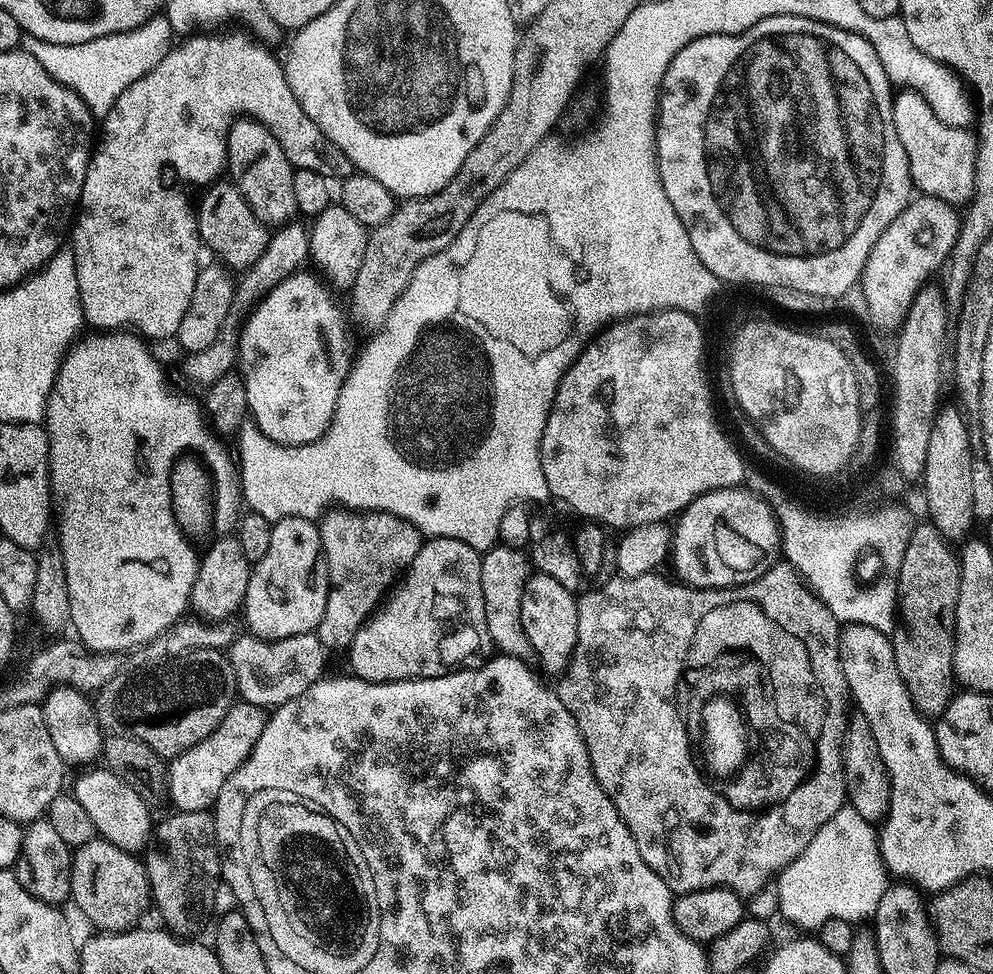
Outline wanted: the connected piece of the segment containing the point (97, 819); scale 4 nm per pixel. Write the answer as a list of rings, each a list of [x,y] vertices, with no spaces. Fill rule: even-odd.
[[[99,767],[81,771],[84,773],[77,778],[74,789],[76,800],[82,802],[82,810],[90,814],[90,822],[94,822],[99,839],[133,854],[140,854],[140,851],[143,853],[154,836],[153,809],[124,777],[108,771],[107,767]]]

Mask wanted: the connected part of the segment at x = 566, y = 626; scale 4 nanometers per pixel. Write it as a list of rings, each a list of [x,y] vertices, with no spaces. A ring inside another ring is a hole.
[[[533,571],[522,590],[522,630],[530,638],[535,657],[542,660],[546,671],[560,674],[567,669],[578,638],[577,597],[550,574]]]

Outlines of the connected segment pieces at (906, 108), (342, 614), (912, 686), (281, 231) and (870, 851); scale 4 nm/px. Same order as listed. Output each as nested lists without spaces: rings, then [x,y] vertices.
[[[897,91],[892,113],[898,142],[902,142],[902,150],[906,150],[913,185],[928,195],[925,197],[953,206],[967,205],[975,190],[977,137],[973,133],[971,136],[968,128],[946,126],[917,92]]]
[[[344,506],[325,511],[318,527],[331,585],[318,635],[325,649],[348,650],[355,641],[357,630],[376,612],[389,589],[414,562],[422,543],[422,533],[401,516],[389,512],[349,510]]]
[[[930,522],[917,523],[913,527],[910,538],[906,542],[906,550],[902,556],[902,562],[898,571],[895,573],[894,579],[897,583],[896,594],[898,597],[898,624],[896,631],[891,633],[890,639],[892,649],[894,650],[894,662],[898,666],[898,674],[902,674],[902,678],[906,682],[906,690],[910,694],[910,698],[914,702],[914,706],[926,718],[939,718],[943,716],[946,709],[950,706],[952,697],[957,691],[956,675],[954,674],[954,642],[956,641],[956,611],[958,610],[958,586],[960,585],[960,561],[957,553],[952,552],[952,548],[947,539],[941,536],[939,530]]]
[[[289,222],[277,227],[271,233],[265,253],[239,277],[236,293],[230,302],[230,314],[226,314],[226,322],[222,322],[220,337],[214,342],[210,342],[210,346],[206,346],[206,350],[189,352],[183,357],[185,359],[184,368],[188,371],[189,376],[198,383],[204,384],[203,386],[210,386],[214,382],[218,382],[218,378],[222,378],[222,374],[233,371],[237,367],[240,334],[245,321],[268,292],[274,290],[274,286],[278,286],[286,278],[290,278],[295,272],[301,271],[303,264],[300,263],[309,259],[309,229],[305,225],[303,228],[302,225],[296,223]]]
[[[850,806],[842,807],[830,822],[810,838],[810,846],[785,866],[783,872],[779,873],[776,889],[780,895],[781,917],[785,916],[792,924],[800,928],[812,928],[818,930],[822,922],[830,922],[830,918],[842,918],[859,922],[866,916],[875,917],[878,902],[882,902],[882,894],[887,890],[890,883],[890,873],[884,867],[884,859],[880,853],[880,838],[873,821],[862,818],[858,810]]]

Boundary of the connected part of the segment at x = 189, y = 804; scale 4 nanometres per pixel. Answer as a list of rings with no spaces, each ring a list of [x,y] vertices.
[[[233,703],[232,709],[222,718],[222,722],[202,742],[190,746],[182,754],[171,757],[168,764],[167,799],[172,799],[172,808],[181,812],[207,812],[213,807],[228,779],[232,777],[250,758],[268,716],[258,704]]]

